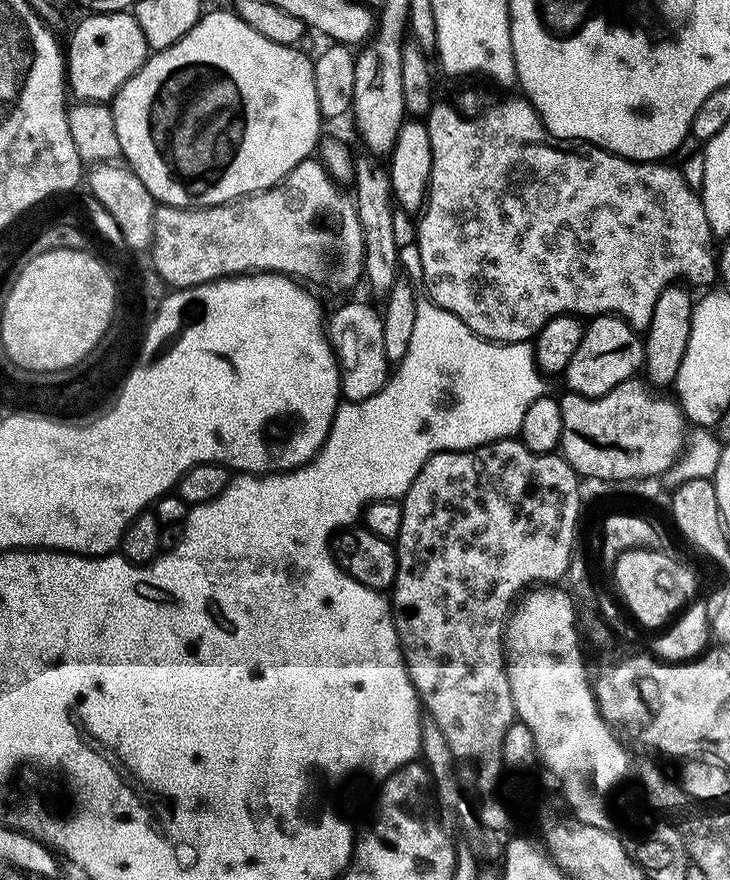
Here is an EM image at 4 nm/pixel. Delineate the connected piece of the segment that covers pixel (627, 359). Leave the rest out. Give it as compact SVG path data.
M598 316L587 321L582 344L578 346L572 357L568 369L564 371L563 383L568 383L567 391L573 396L586 398L602 398L610 394L610 390L618 390L628 380L637 379L644 367L644 340L641 333L632 327L620 316Z

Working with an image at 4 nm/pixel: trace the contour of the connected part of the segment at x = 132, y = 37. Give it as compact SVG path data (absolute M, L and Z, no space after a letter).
M131 11L98 13L85 15L85 20L77 26L66 40L66 63L68 83L73 97L89 104L111 105L117 94L146 66L150 49L142 26L138 26Z

